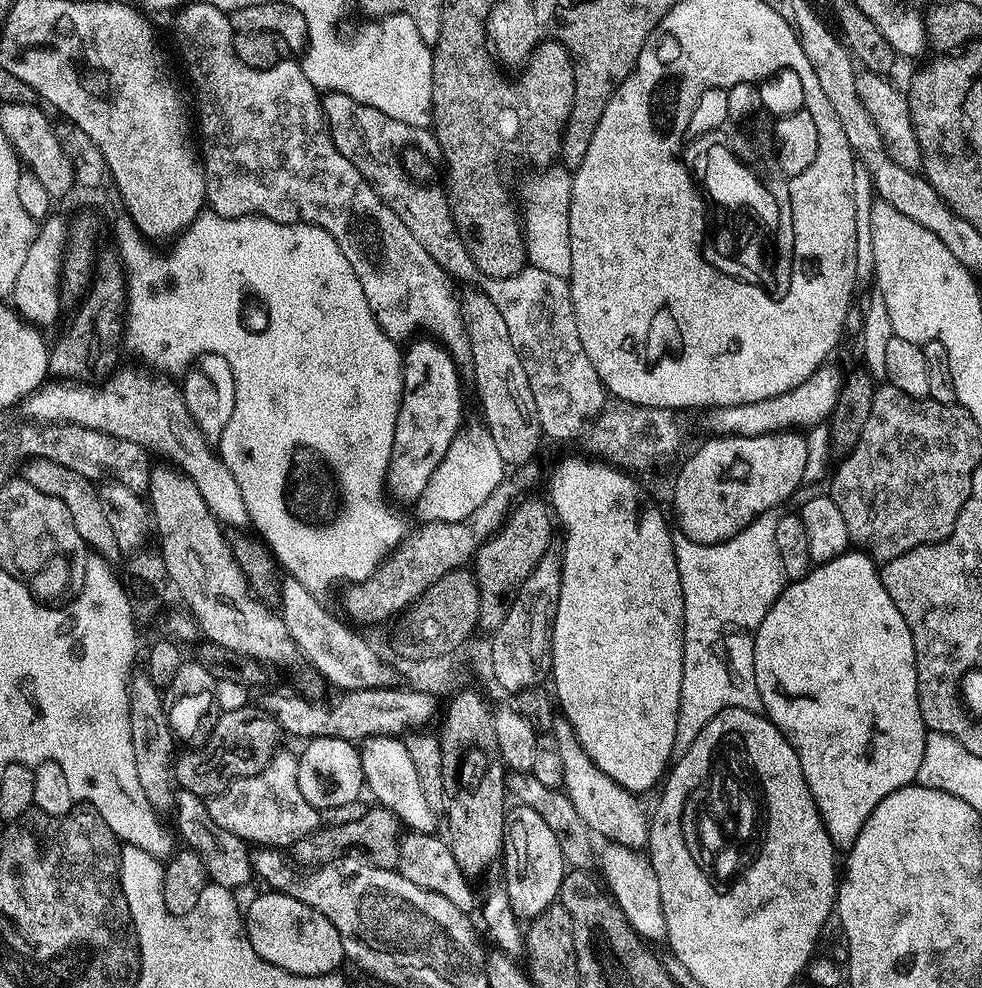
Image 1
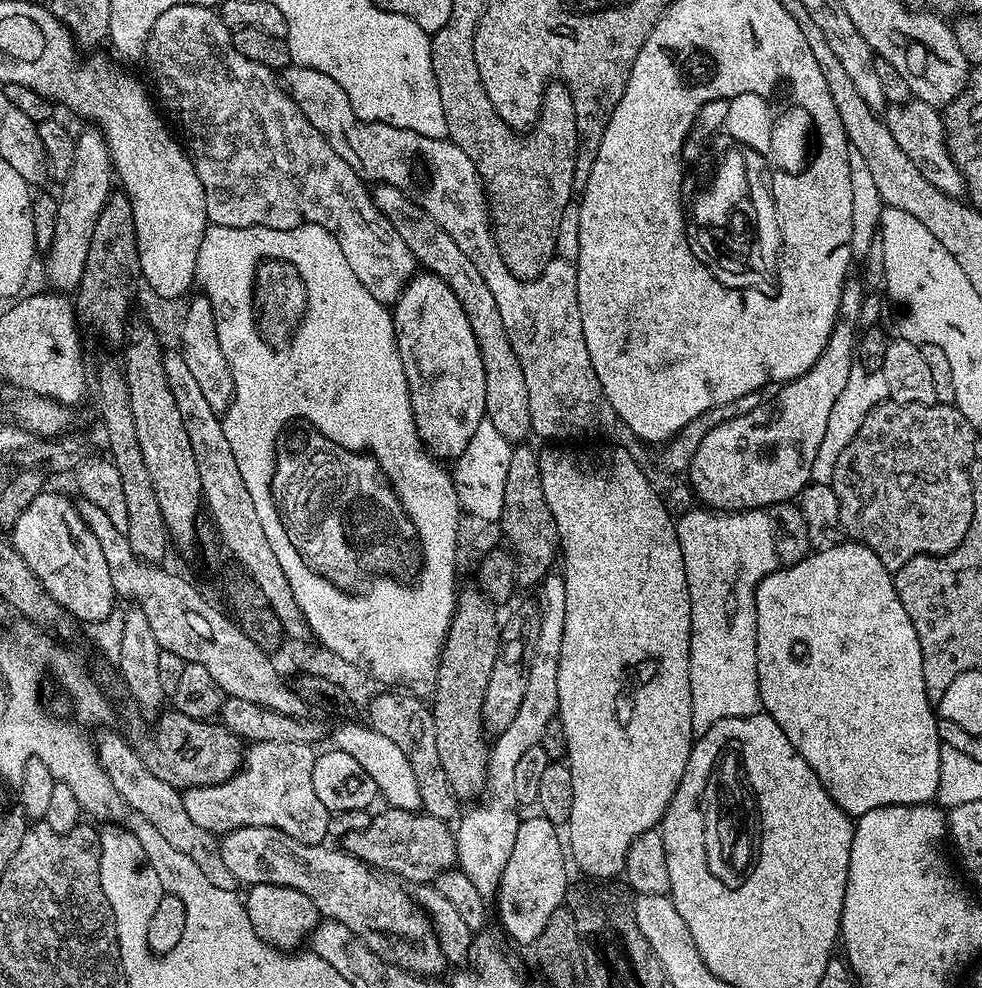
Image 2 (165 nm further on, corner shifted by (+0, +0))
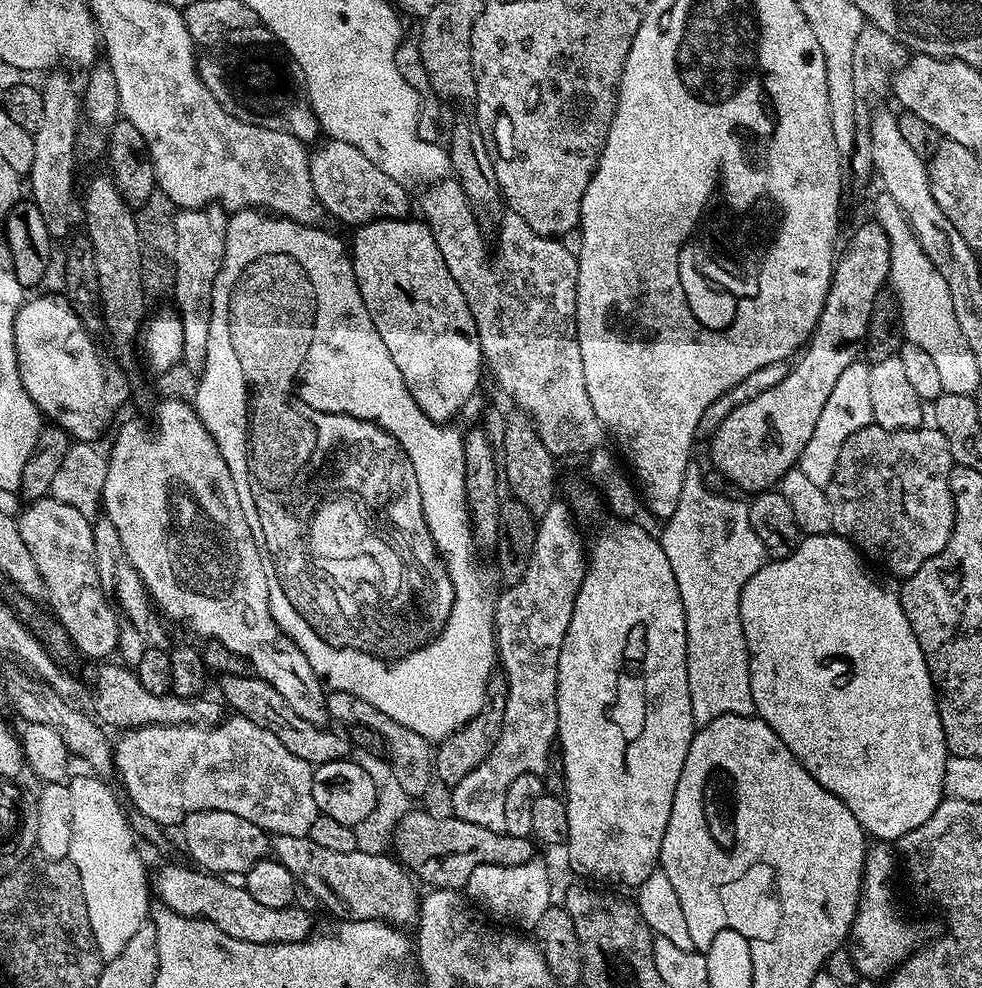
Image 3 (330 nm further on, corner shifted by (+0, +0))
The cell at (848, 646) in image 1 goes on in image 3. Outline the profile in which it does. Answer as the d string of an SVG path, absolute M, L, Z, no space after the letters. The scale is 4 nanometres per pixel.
M835 534L826 536L804 536L800 543L796 545L795 550L786 558L782 558L781 560L769 559L752 575L750 582L746 582L746 586L742 590L742 598L740 599L740 621L742 622L744 637L748 643L750 694L754 698L754 706L756 707L755 715L759 717L759 719L765 720L778 734L778 738L782 738L782 742L790 750L790 754L794 754L794 758L797 762L826 790L830 790L830 794L834 794L834 798L838 798L843 802L846 806L846 810L850 810L850 814L854 814L854 818L858 818L858 822L862 825L865 833L867 833L869 837L876 836L872 838L880 842L898 842L906 834L910 834L910 830L918 830L918 826L922 826L922 822L926 822L926 818L930 818L930 814L934 814L934 810L940 805L941 800L945 799L944 771L946 770L946 762L948 761L950 753L948 744L944 740L942 722L938 714L938 706L936 705L936 688L932 685L932 675L926 666L926 658L922 654L922 646L918 646L918 638L914 638L914 630L910 630L910 622L902 610L902 602L900 601L899 595L897 595L895 591L887 592L887 590L868 573L867 566L869 567L865 557L861 555L849 540L845 540L842 536Z

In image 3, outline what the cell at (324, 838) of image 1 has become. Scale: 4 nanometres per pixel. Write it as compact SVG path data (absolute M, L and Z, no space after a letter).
M408 811L397 823L390 843L394 850L396 847L395 859L417 881L425 880L432 888L460 890L478 866L518 866L537 855L537 845L529 837L512 837L506 831L486 830L486 826L474 826L474 822L458 820L451 814L445 816Z

